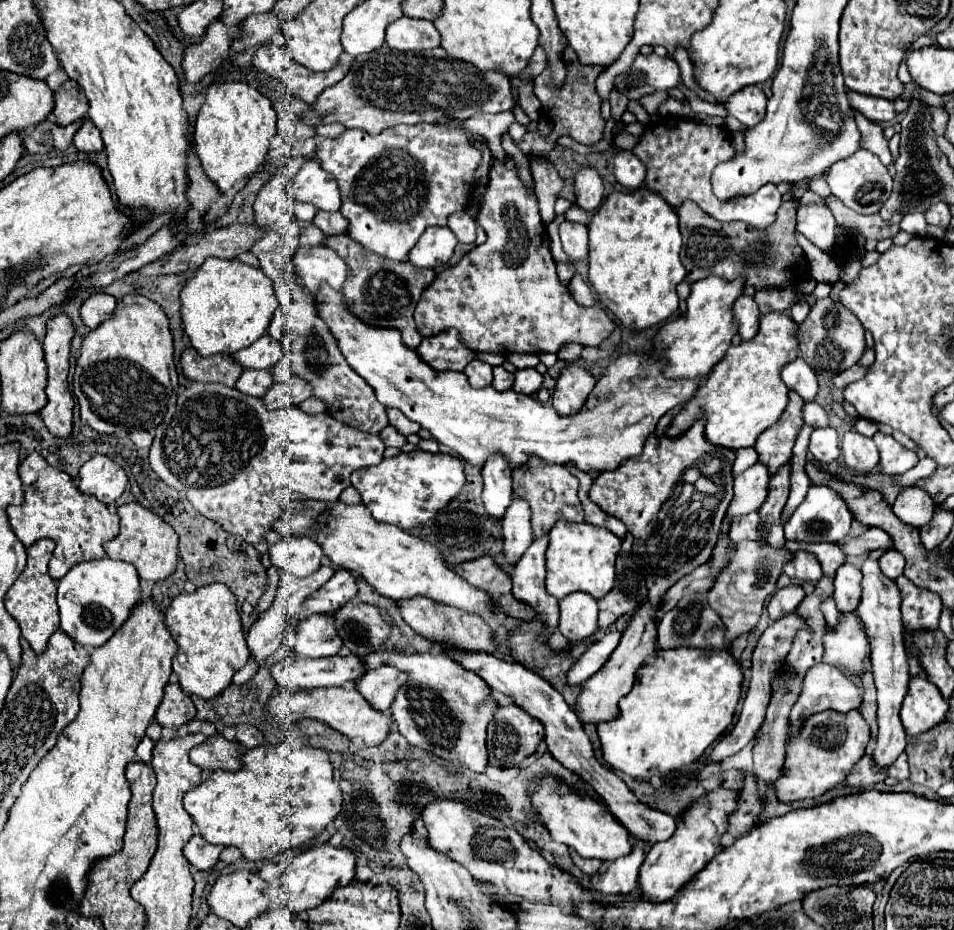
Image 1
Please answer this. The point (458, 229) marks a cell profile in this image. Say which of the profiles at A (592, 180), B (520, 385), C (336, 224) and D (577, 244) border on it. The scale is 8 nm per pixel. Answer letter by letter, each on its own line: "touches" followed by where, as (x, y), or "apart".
A: apart
B: apart
C: apart
D: apart

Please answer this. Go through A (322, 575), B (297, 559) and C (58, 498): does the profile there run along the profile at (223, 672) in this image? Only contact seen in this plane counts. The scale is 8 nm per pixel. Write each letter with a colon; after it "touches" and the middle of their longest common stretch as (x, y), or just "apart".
A: touches (248, 647)
B: apart
C: apart

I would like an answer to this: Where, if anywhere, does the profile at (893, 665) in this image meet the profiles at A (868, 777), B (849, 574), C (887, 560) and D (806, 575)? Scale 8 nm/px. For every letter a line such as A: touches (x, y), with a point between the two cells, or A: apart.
A: touches (875, 763)
B: touches (861, 588)
C: touches (884, 573)
D: apart

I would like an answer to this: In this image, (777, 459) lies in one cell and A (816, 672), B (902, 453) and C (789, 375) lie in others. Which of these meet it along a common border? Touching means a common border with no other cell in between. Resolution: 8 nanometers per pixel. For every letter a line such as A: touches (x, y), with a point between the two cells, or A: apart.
A: apart
B: apart
C: touches (798, 395)

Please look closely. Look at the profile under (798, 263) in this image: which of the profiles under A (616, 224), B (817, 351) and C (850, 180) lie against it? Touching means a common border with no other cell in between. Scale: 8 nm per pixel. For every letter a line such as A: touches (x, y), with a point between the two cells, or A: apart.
A: touches (681, 242)
B: apart
C: apart

